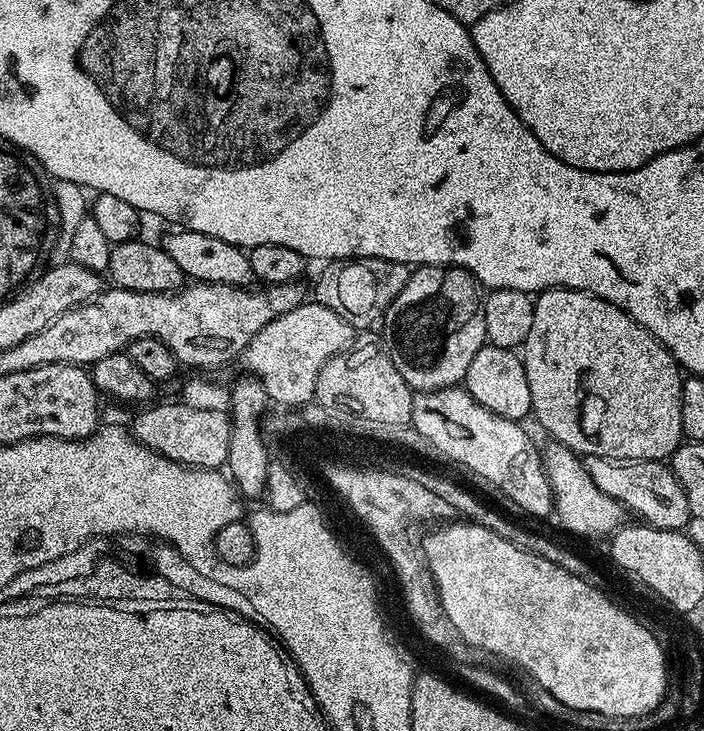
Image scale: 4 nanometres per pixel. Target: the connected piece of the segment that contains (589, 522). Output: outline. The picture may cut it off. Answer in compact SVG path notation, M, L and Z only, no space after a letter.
M552 442L549 443L549 445L549 448L547 449L545 447L542 452L544 473L546 474L546 478L550 484L550 490L552 491L552 507L554 509L554 516L555 519L560 519L561 526L564 527L566 531L573 532L573 534L576 536L604 536L604 538L611 537L612 533L616 532L620 528L625 527L626 519L624 520L624 516L626 517L626 509L623 508L617 500L610 498L610 494L602 494L602 490L598 490L598 486L594 486L594 478L590 478L585 461L581 459L581 457L577 456L576 453L570 451L564 444L557 444Z

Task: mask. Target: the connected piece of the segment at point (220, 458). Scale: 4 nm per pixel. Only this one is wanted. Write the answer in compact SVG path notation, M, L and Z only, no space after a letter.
M178 400L147 408L141 409L142 412L130 424L130 430L140 444L188 467L216 470L227 463L232 433L227 413L188 407Z

